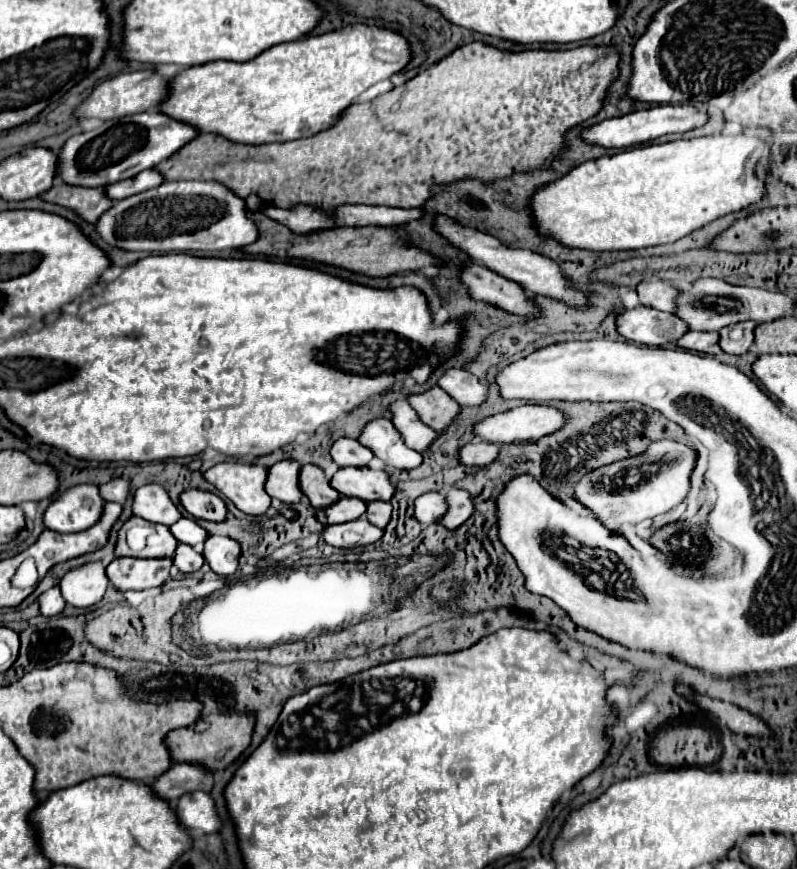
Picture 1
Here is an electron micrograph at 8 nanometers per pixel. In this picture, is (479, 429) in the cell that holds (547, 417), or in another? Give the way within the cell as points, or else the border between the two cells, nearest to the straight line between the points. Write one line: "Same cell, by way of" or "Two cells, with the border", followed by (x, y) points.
Same cell, by way of (514, 425)

